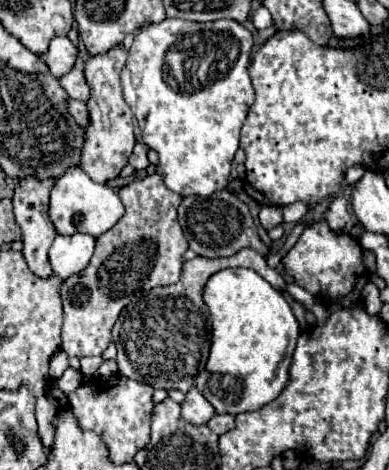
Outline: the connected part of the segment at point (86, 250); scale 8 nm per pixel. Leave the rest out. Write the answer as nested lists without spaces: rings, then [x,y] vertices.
[[[73,234],[73,236],[55,236],[53,246],[49,250],[53,274],[59,278],[69,278],[87,268],[95,248],[95,238],[89,234]]]

